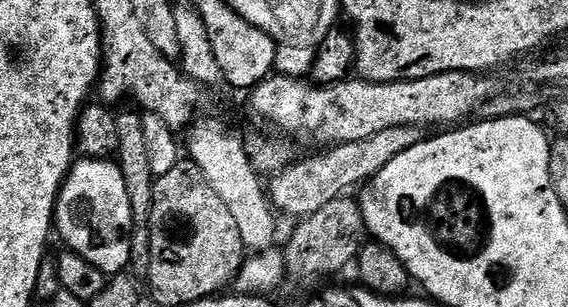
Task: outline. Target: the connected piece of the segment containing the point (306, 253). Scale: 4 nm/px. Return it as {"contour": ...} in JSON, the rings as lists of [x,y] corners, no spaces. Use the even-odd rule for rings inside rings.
{"contour":[[[344,194],[338,200],[321,206],[311,216],[302,217],[285,247],[286,275],[296,276],[299,280],[319,280],[342,270],[346,264],[354,265],[359,249],[365,240],[363,209],[358,199],[350,200]],[[364,236],[364,237],[363,237]]]}

